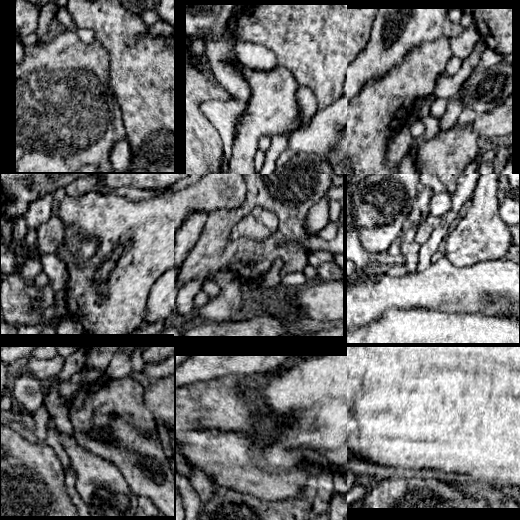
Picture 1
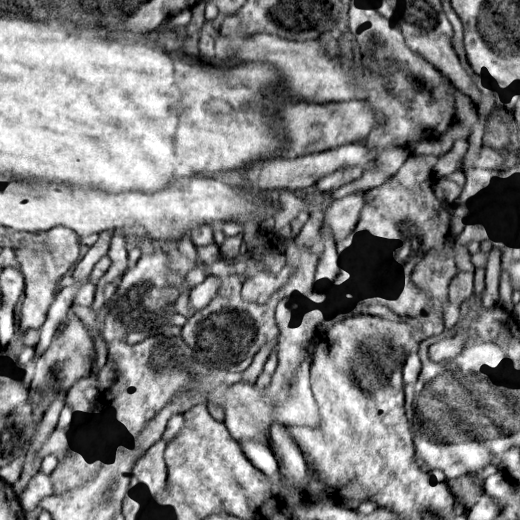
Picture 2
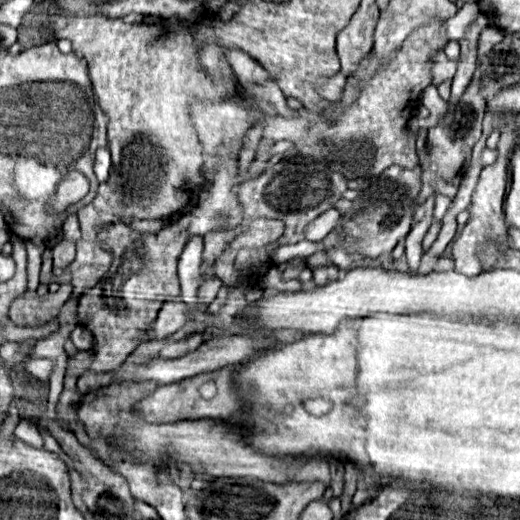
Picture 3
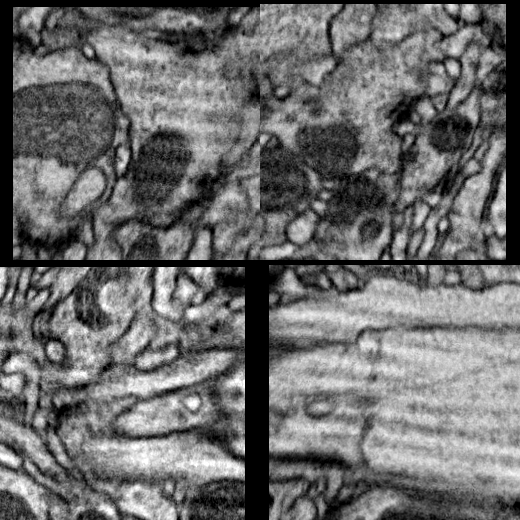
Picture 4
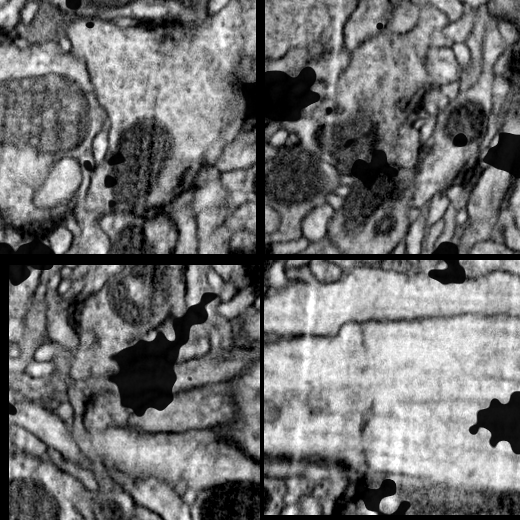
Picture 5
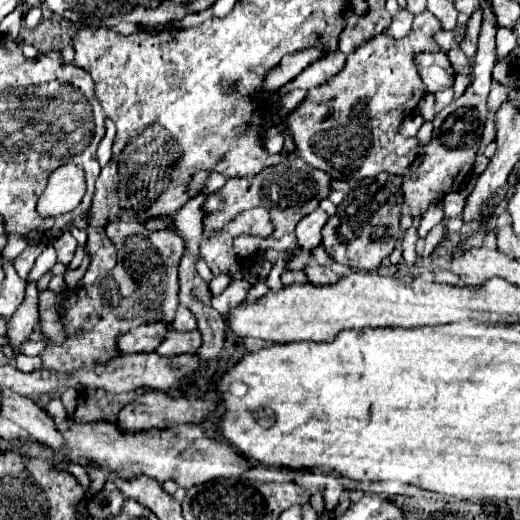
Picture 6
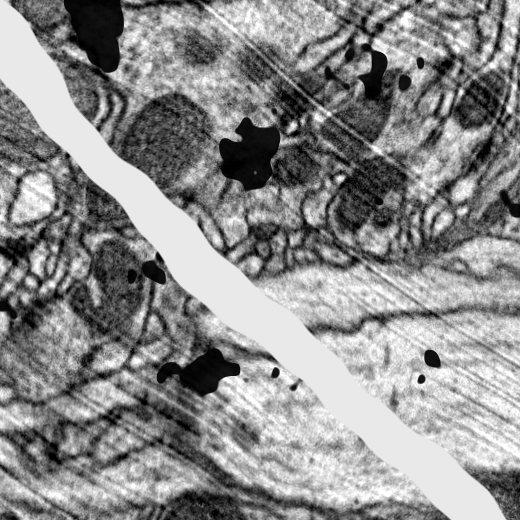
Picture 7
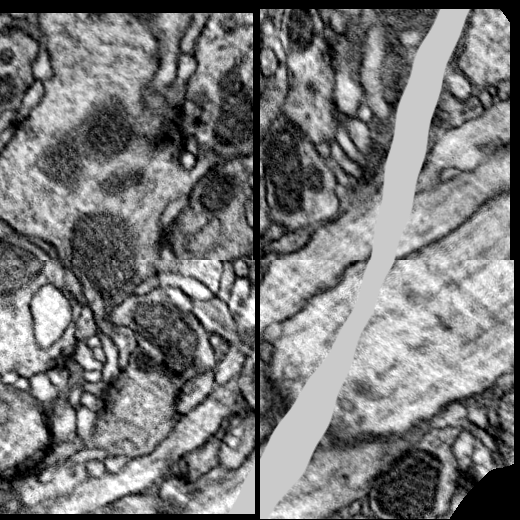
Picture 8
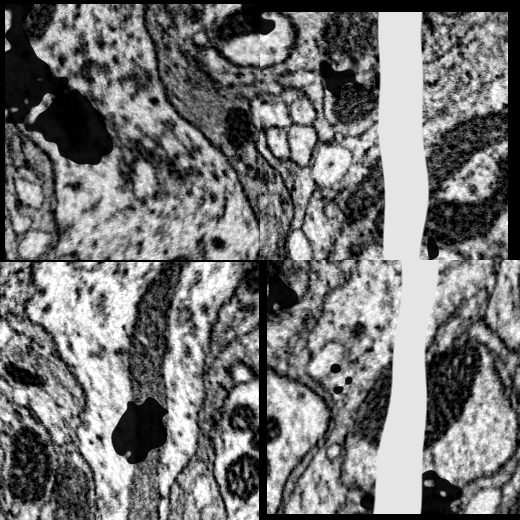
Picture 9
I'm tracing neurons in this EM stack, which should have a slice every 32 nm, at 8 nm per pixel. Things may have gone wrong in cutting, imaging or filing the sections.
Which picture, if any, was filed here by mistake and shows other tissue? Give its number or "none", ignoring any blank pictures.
9

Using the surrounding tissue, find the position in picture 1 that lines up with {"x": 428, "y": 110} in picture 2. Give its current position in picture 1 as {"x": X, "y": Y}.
{"x": 94, "y": 411}

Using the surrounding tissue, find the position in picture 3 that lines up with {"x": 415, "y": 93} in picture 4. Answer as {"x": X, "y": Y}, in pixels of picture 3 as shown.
{"x": 421, "y": 87}

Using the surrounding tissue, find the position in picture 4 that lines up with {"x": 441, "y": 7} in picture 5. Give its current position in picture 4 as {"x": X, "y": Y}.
{"x": 433, "y": 21}

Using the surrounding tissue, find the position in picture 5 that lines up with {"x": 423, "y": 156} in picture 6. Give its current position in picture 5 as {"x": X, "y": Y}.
{"x": 427, "y": 149}

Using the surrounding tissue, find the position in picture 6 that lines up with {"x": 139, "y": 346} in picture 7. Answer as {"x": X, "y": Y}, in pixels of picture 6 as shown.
{"x": 169, "y": 335}

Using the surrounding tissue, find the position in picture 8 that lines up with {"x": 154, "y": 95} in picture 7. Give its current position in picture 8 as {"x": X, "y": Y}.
{"x": 67, "y": 227}

